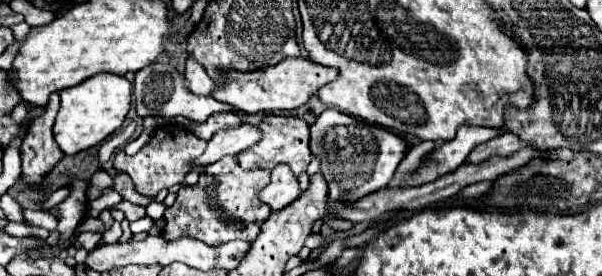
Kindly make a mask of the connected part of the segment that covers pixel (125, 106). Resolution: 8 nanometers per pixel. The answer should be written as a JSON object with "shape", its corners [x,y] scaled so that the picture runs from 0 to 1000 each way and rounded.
{"shape":[[[181,261],[151,275],[151,290],[141,290],[131,312],[101,333],[101,391],[88,457],[91,514],[108,558],[128,558],[151,529],[161,529],[181,486],[201,464],[214,391],[218,391],[218,304],[211,283]]]}

